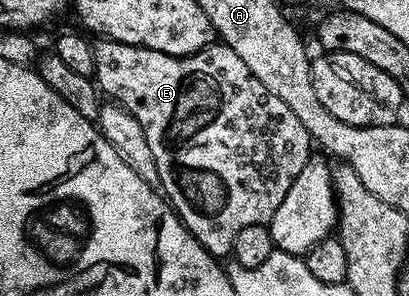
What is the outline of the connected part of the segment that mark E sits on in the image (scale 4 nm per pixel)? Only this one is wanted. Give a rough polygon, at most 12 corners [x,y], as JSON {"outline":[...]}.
{"outline":[[94,42],[160,190],[229,255],[310,133],[224,44]]}

